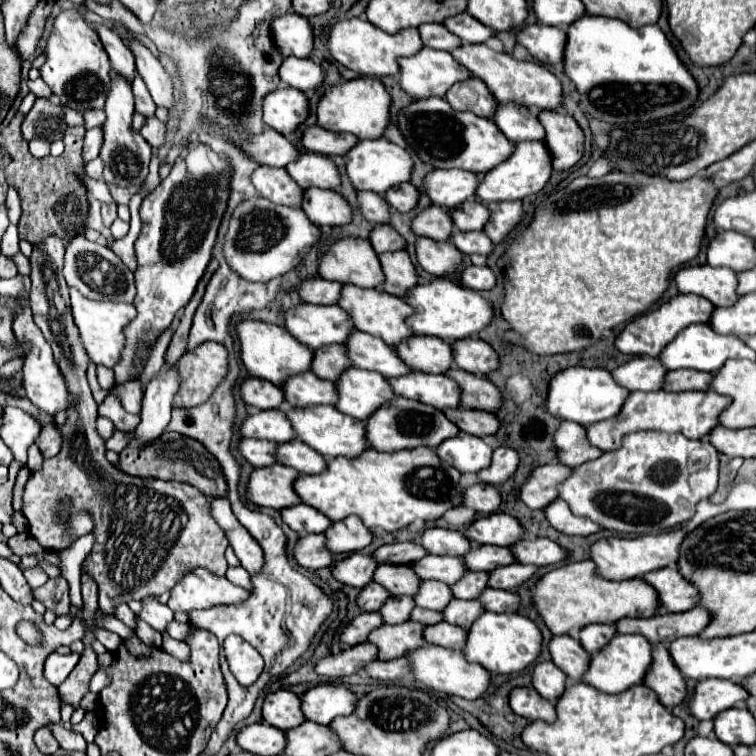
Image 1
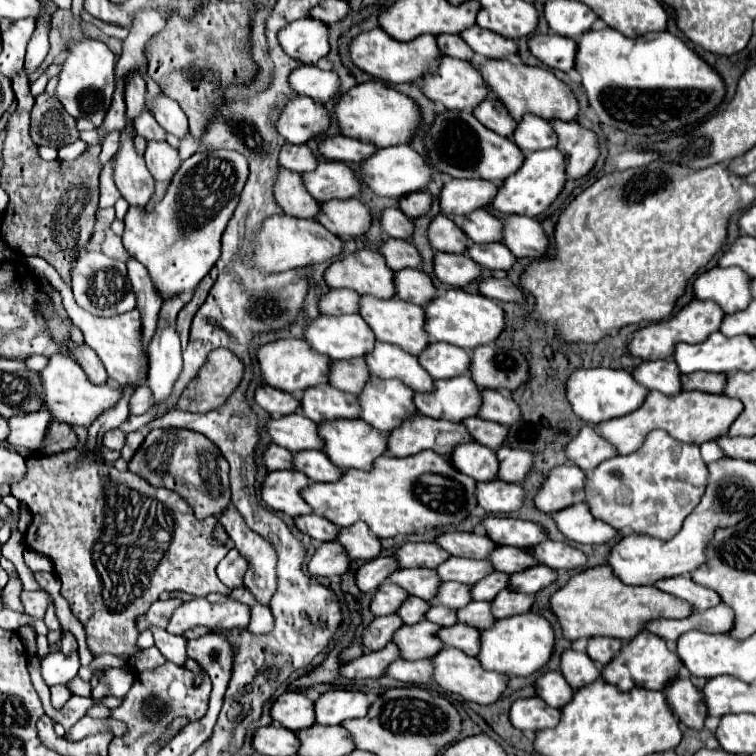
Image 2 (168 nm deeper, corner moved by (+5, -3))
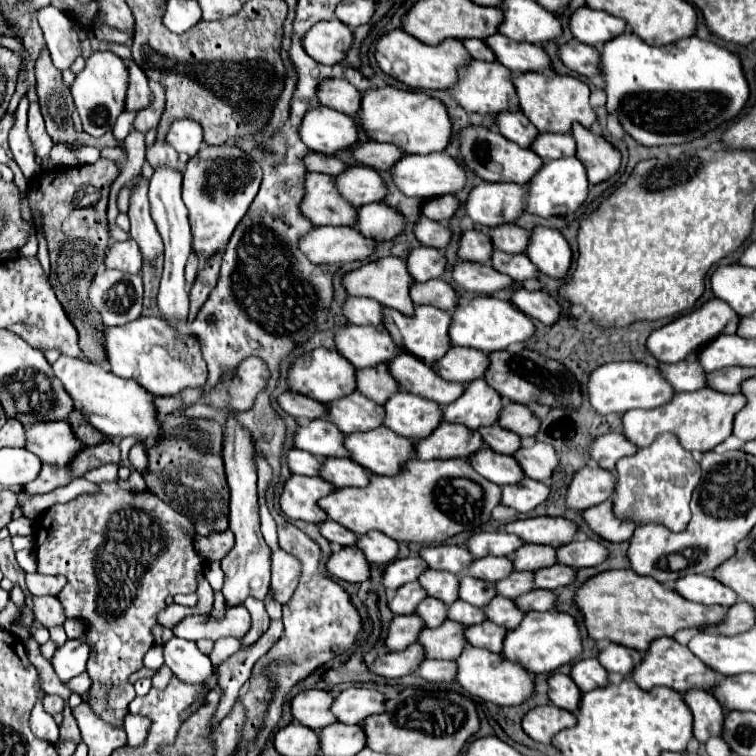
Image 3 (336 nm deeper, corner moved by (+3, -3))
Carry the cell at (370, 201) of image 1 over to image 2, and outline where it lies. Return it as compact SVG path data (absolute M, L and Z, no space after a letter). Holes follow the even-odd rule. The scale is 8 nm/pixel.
M385 207L381 211L381 229L387 237L395 239L407 239L413 233L413 221L397 207Z

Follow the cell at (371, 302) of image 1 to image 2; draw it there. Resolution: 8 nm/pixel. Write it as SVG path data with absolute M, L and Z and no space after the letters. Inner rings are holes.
M361 295L361 299L359 299L359 313L365 319L365 323L369 325L369 329L375 333L377 341L393 343L393 345L397 345L403 351L409 351L413 355L419 355L429 343L429 337L425 335L425 329L423 329L425 313L423 313L423 309L419 305L401 301L397 297L381 301L381 299L375 299L371 295Z

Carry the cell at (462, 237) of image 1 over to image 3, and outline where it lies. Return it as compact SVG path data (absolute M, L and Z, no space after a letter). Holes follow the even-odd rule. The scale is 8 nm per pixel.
M495 251L491 257L491 265L499 273L505 273L511 279L515 279L517 283L539 277L539 269L531 263L531 259L527 255L507 255L503 251Z

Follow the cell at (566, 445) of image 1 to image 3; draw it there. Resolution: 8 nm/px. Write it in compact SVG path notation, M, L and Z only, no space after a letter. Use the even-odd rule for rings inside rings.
M607 433L599 439L595 439L589 449L591 461L595 461L599 467L603 467L607 471L613 471L615 463L621 457L629 457L635 451L637 451L637 447L629 439L625 439L623 433Z

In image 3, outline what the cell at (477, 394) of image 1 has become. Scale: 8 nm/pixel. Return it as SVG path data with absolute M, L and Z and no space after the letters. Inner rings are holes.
M507 403L503 407L499 425L503 429L517 433L519 437L535 437L535 431L539 431L539 419L533 415L533 411L527 405L519 403Z

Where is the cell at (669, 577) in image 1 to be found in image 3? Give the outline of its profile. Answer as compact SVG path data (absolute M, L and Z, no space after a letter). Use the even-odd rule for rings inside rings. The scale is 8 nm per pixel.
M711 575L681 577L675 583L675 591L679 591L679 595L683 595L685 599L691 599L691 601L703 603L703 605L731 607L737 603L737 595Z

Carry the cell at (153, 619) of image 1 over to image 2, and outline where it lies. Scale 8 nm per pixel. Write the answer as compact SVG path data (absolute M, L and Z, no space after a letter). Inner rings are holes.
M151 625L149 629L155 637L155 647L165 655L165 659L175 663L175 665L183 665L185 659L187 659L187 653L185 653L185 643L187 641L185 641L185 637L171 635L165 629L155 627L155 625Z

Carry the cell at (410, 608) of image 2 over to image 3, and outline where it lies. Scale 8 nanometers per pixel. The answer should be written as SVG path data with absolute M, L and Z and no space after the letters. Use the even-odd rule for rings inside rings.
M427 597L419 605L417 615L427 623L427 627L439 627L447 619L447 605L435 597Z

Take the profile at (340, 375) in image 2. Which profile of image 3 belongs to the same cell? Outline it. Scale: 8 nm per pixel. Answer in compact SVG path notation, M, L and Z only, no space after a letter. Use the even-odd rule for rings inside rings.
M377 365L377 367L367 367L367 369L357 369L357 391L373 399L375 403L383 405L387 399L399 391L399 383L395 383L393 375L389 375L387 365Z

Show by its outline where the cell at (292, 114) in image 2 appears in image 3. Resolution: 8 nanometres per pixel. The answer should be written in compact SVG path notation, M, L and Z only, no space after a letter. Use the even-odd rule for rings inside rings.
M317 107L309 111L299 127L303 143L317 153L337 155L357 143L359 131L353 117L329 107Z

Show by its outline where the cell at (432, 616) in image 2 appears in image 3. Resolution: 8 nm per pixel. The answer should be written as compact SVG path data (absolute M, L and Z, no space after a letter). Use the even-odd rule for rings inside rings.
M455 601L455 603L449 605L449 619L451 621L459 621L465 627L469 627L469 625L477 625L477 623L487 621L487 615L483 615L483 609L475 607L475 605L469 605L469 603L463 603L463 601Z

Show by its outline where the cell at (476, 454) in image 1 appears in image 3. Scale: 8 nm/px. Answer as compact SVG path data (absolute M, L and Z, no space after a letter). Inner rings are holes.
M487 445L483 449L479 449L475 455L471 455L467 461L475 467L475 471L479 475L483 475L485 479L489 479L501 487L519 483L525 477L519 463L515 463L515 457L495 453Z

